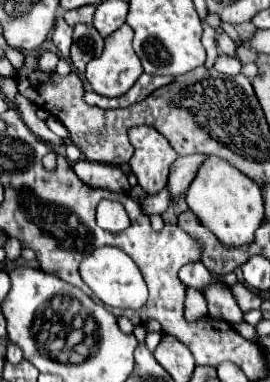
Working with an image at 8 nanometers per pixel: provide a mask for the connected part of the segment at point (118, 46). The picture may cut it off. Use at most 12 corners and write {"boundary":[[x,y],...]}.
{"boundary":[[124,23],[104,39],[86,79],[98,95],[124,95],[142,75]]}

